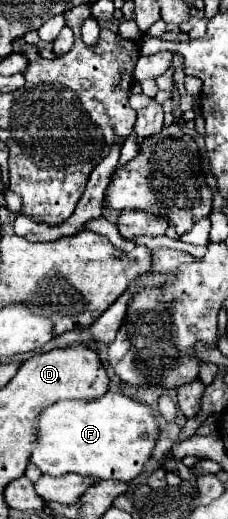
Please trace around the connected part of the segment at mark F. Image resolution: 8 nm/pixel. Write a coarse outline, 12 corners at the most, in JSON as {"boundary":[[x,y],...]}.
{"boundary":[[120,392],[40,416],[42,474],[130,484],[156,412]]}

